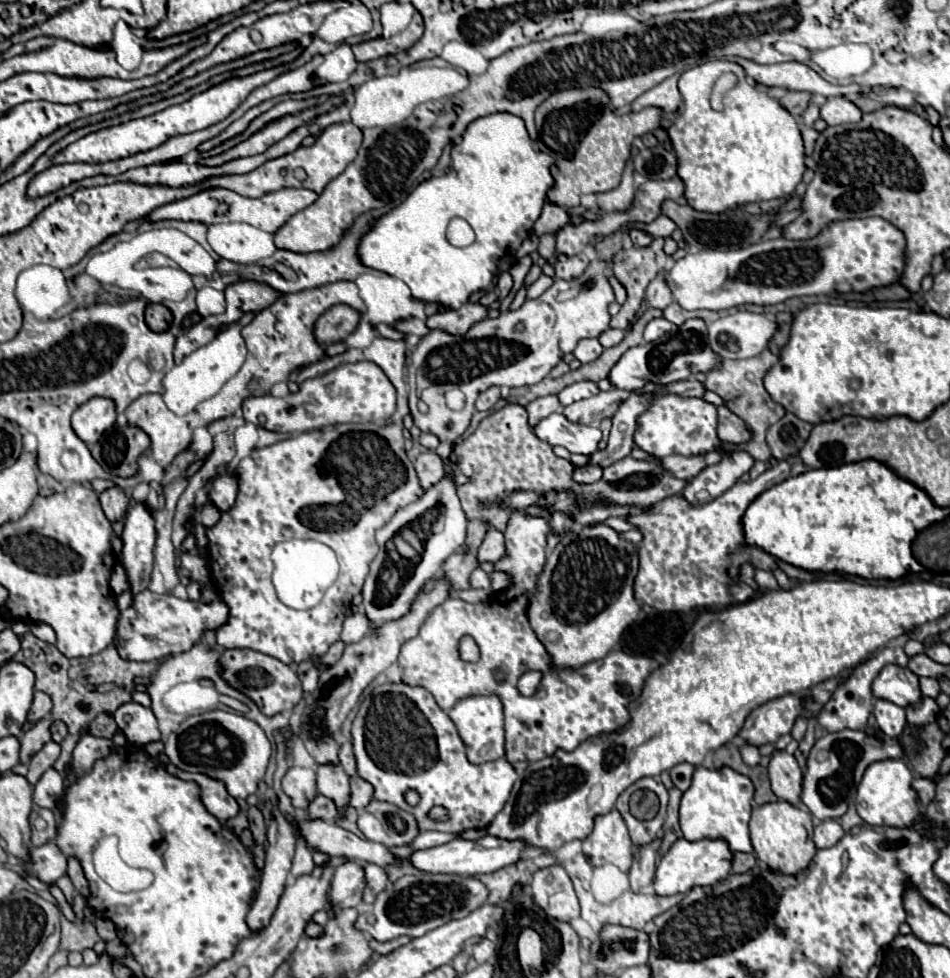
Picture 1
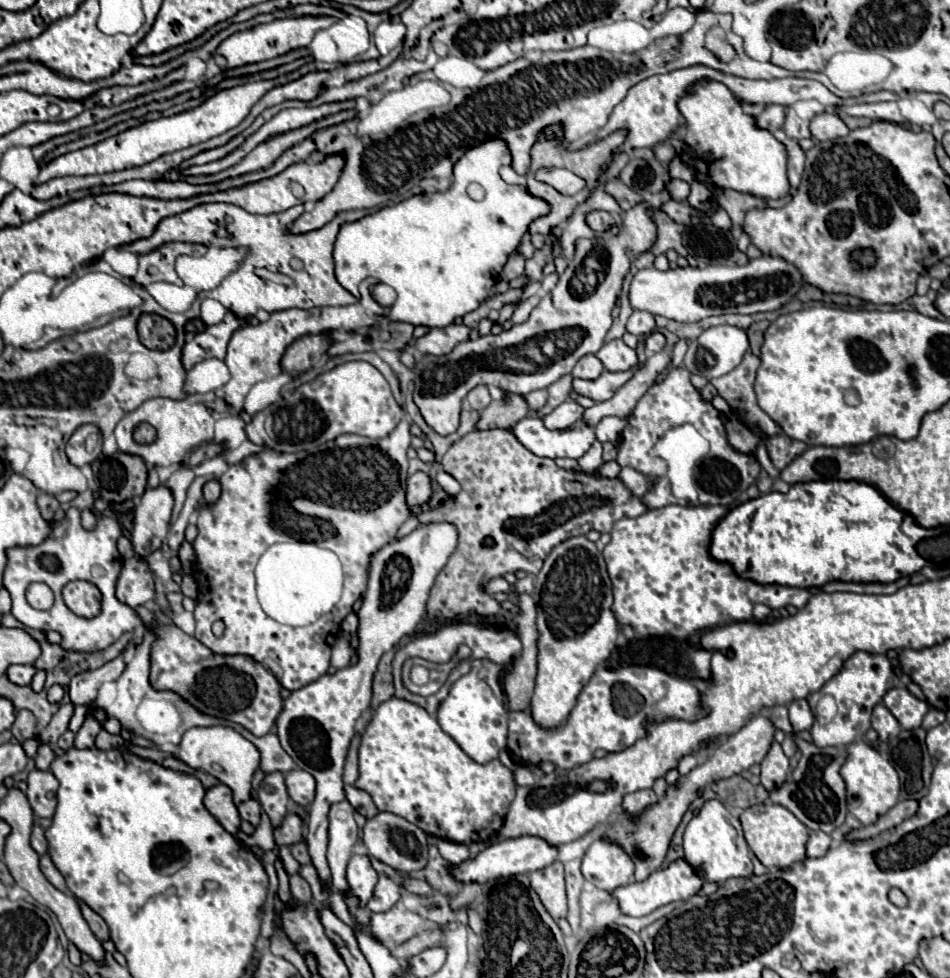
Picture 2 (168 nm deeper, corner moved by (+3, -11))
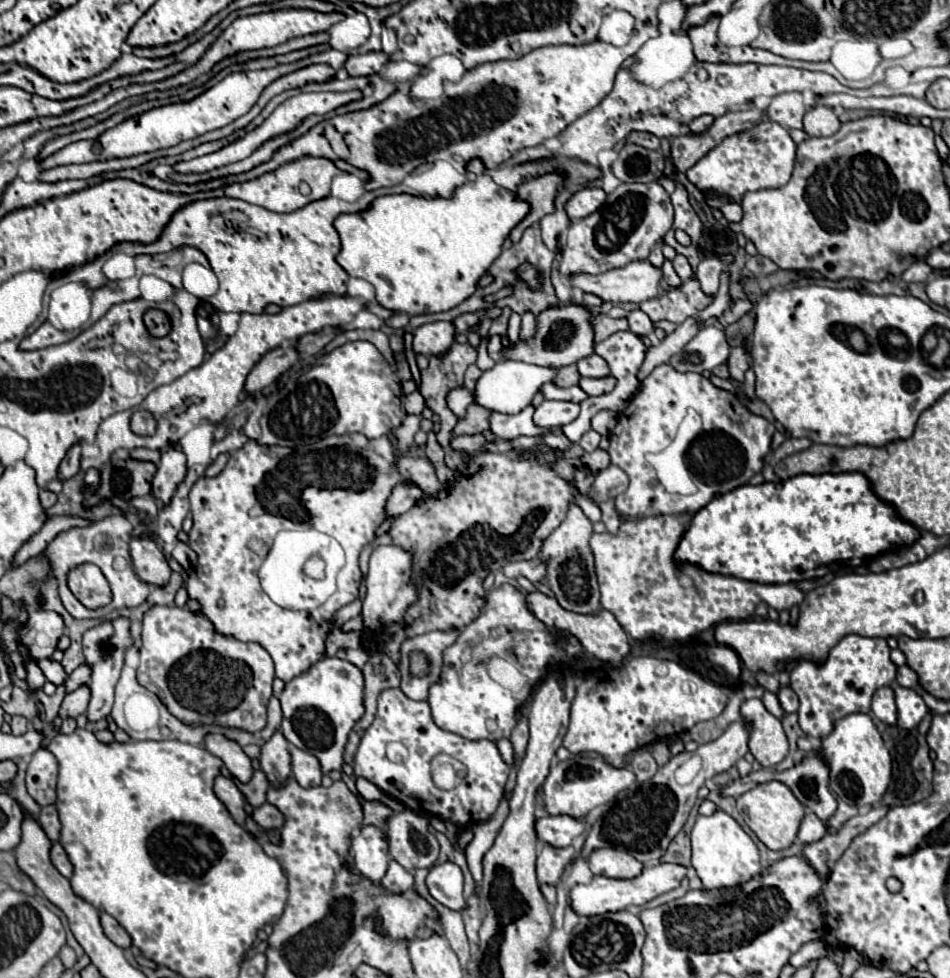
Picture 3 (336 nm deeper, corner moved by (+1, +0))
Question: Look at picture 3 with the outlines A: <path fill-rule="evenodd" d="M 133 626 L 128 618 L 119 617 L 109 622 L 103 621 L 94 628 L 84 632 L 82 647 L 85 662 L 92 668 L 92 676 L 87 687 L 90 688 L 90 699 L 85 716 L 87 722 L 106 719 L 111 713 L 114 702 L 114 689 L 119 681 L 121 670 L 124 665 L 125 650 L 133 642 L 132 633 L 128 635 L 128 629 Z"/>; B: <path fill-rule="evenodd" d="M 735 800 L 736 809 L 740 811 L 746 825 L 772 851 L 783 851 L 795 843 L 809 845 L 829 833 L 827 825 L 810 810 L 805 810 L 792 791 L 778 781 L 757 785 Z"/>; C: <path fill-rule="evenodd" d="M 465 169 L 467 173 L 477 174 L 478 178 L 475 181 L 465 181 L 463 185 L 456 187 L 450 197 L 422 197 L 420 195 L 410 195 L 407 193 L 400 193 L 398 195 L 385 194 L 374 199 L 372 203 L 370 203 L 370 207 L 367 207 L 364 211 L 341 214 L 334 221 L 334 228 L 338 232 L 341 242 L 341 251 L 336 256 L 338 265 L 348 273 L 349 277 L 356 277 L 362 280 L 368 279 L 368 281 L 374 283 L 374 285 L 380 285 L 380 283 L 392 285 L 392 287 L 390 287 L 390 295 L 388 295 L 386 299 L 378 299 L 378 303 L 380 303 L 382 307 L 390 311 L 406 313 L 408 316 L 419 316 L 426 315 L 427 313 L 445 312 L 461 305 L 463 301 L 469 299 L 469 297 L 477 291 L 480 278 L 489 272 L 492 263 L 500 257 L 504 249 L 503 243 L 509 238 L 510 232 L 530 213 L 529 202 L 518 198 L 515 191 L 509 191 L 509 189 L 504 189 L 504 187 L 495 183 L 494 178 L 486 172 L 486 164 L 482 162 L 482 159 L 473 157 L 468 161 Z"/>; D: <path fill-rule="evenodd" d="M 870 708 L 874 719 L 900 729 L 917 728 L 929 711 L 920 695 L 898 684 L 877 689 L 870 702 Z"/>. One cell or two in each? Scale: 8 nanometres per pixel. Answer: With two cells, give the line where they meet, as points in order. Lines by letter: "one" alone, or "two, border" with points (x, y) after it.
A: one
B: two, border (805, 810), (796, 835), (798, 842)
C: one
D: two, border (892, 687), (897, 713), (897, 726)

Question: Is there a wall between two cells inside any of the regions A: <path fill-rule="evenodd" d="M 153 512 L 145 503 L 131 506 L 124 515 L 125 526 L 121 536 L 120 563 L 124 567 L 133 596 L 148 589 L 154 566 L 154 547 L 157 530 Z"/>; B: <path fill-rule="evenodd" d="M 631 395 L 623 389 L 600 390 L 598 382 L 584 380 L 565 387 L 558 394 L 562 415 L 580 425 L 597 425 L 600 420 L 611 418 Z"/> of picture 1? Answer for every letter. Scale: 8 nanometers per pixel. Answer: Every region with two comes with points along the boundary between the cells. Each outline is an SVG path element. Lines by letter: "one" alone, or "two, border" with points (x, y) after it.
A: one
B: two, border (601, 391), (593, 396), (575, 400), (570, 404), (562, 406)

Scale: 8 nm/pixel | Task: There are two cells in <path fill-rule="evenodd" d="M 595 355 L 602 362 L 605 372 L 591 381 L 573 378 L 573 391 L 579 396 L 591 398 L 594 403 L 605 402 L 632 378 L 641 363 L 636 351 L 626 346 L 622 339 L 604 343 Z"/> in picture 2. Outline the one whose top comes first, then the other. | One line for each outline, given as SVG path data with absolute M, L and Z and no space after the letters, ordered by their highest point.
M622 339L604 343L595 355L602 362L605 370L610 372L631 370L641 364L636 356L636 351L626 346Z
M637 367L621 372L605 372L596 380L573 378L573 391L579 396L591 398L594 403L610 400L622 385L626 384Z

